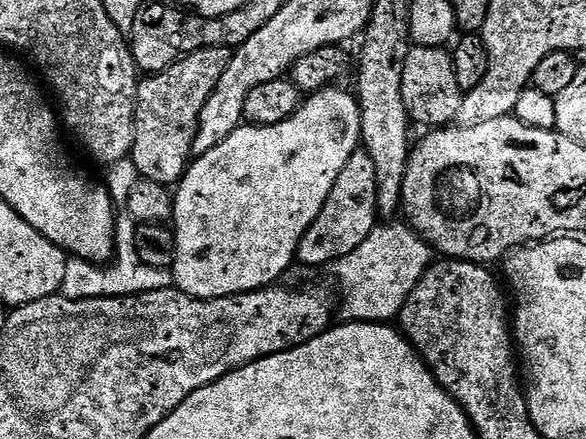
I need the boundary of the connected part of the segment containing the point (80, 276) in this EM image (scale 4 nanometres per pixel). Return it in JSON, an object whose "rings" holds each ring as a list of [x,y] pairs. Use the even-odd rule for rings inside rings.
{"rings":[[[131,158],[115,161],[107,168],[105,188],[112,197],[116,210],[116,252],[111,265],[93,265],[80,258],[69,260],[66,273],[63,275],[61,296],[74,299],[132,297],[134,294],[148,294],[150,291],[175,288],[175,274],[169,269],[158,269],[142,263],[137,253],[136,230],[138,228],[129,213],[130,192],[140,180],[137,168]]]}

